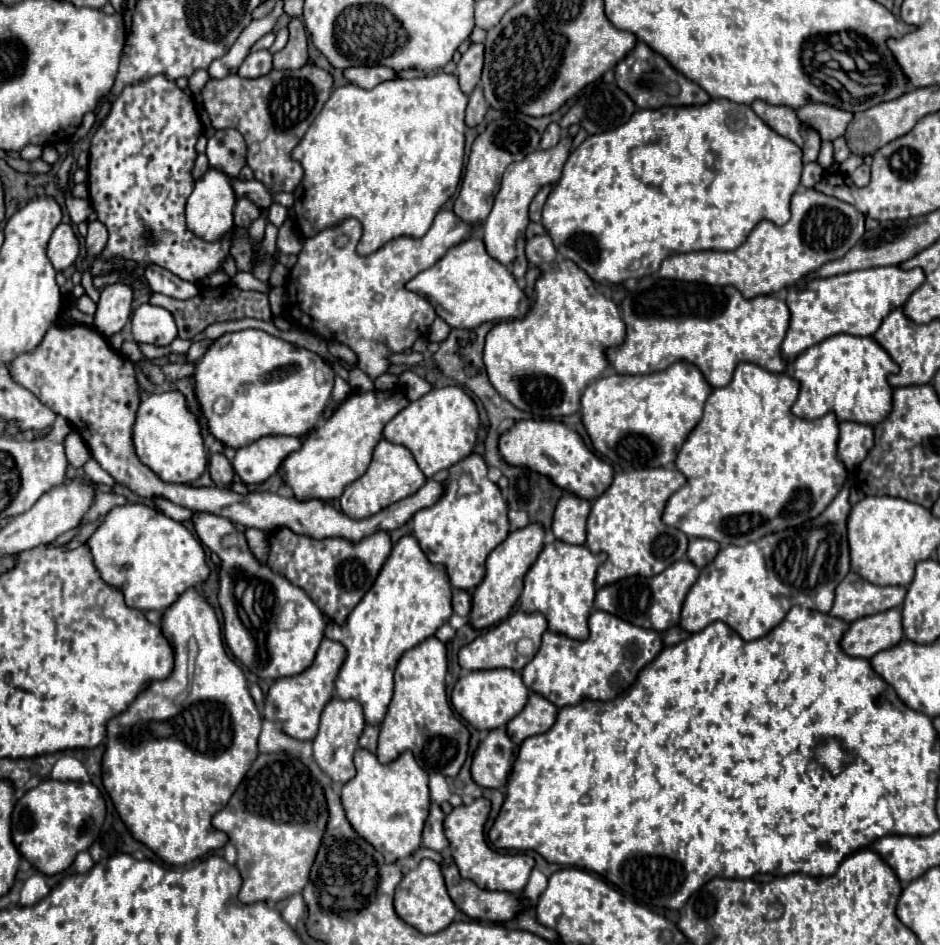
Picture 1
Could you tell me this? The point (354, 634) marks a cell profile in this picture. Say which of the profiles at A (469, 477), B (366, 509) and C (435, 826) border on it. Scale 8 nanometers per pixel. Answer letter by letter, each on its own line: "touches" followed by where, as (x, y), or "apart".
A: touches (434, 563)
B: apart
C: apart

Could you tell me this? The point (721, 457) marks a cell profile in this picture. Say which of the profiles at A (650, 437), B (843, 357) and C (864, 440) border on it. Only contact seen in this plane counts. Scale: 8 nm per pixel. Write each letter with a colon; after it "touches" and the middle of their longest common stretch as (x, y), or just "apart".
A: touches (693, 428)
B: touches (796, 399)
C: touches (837, 450)

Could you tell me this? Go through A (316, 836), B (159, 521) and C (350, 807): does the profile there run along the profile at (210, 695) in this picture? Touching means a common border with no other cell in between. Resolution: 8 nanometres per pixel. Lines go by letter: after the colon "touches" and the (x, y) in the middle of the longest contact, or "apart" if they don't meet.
A: touches (229, 800)
B: touches (179, 597)
C: apart

